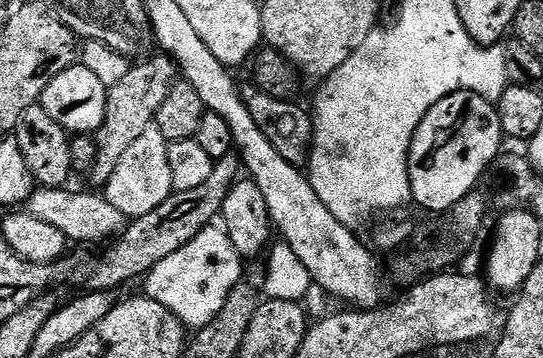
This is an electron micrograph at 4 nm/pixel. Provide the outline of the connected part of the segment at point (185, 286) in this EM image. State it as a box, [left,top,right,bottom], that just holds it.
[143,227,242,331]

